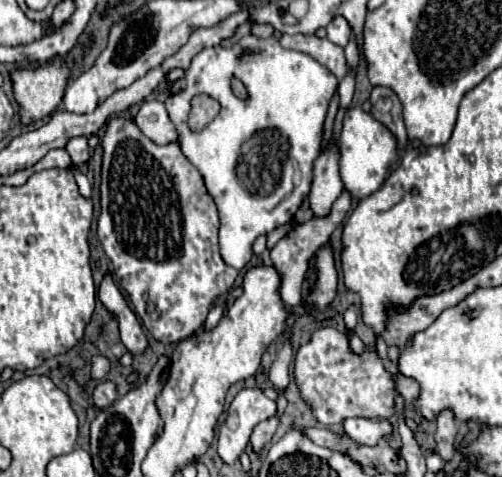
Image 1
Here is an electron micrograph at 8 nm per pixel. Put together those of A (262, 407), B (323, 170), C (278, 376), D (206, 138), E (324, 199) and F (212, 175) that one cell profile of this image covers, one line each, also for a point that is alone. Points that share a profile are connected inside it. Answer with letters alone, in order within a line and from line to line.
A
B E
C
D F

